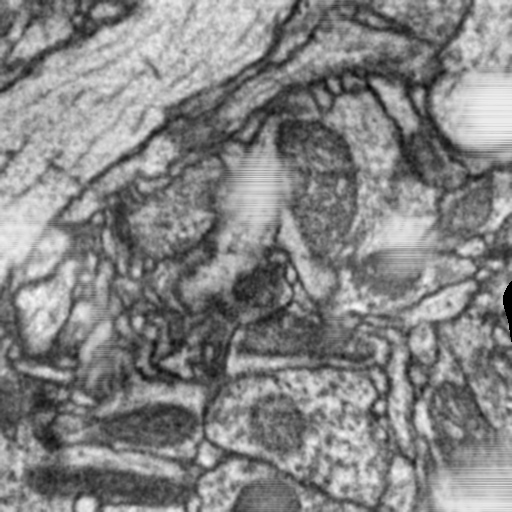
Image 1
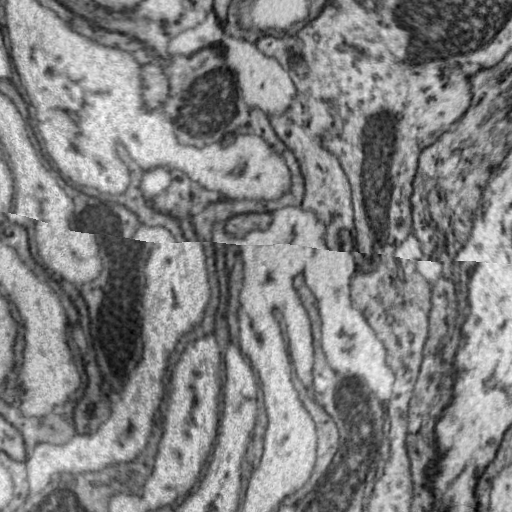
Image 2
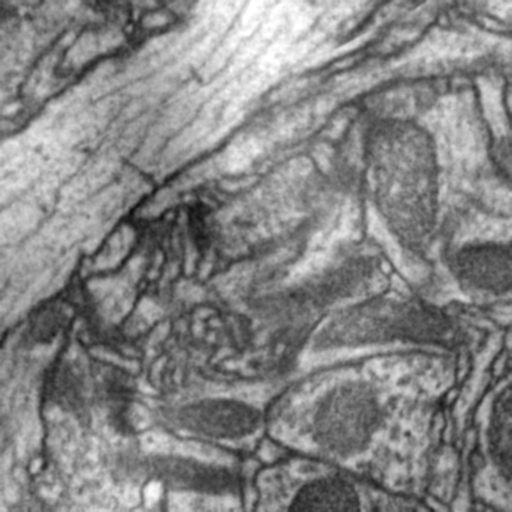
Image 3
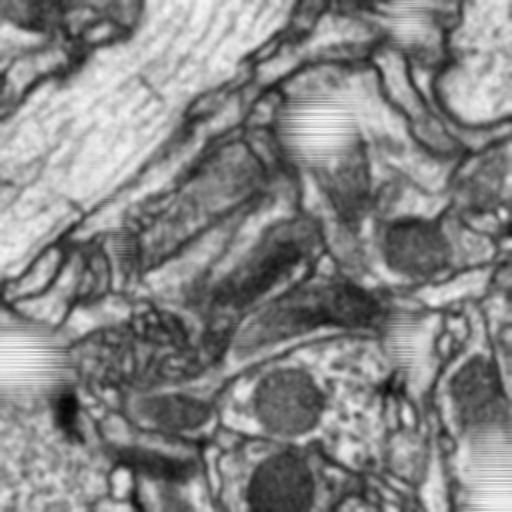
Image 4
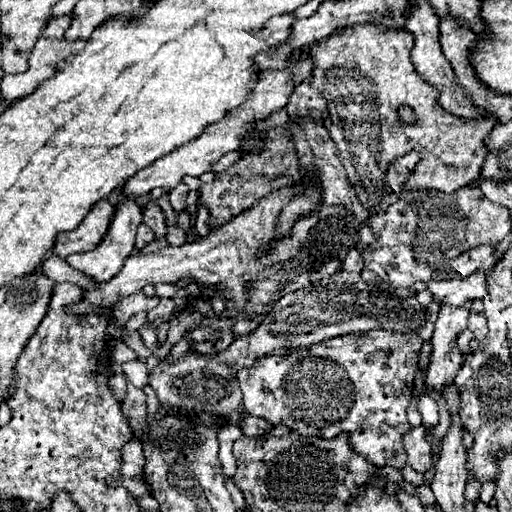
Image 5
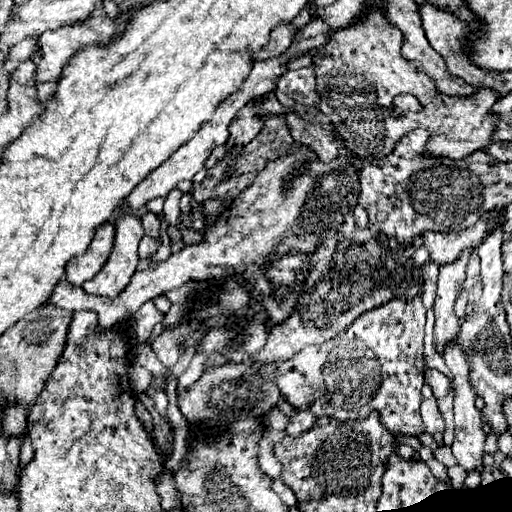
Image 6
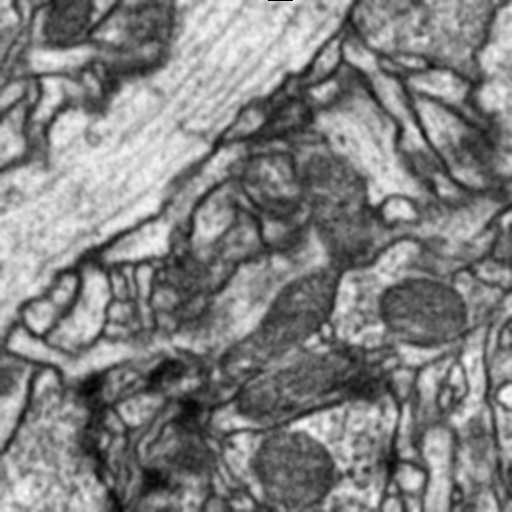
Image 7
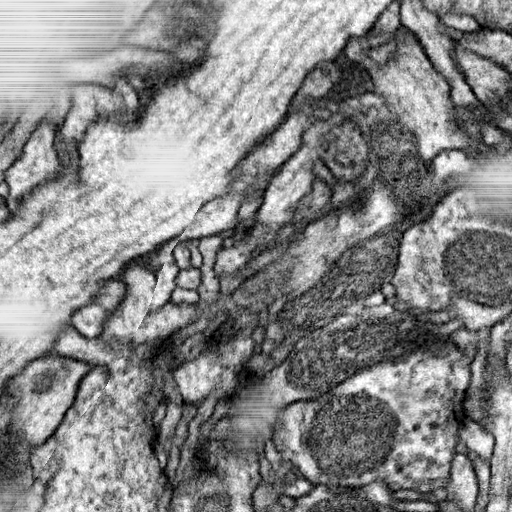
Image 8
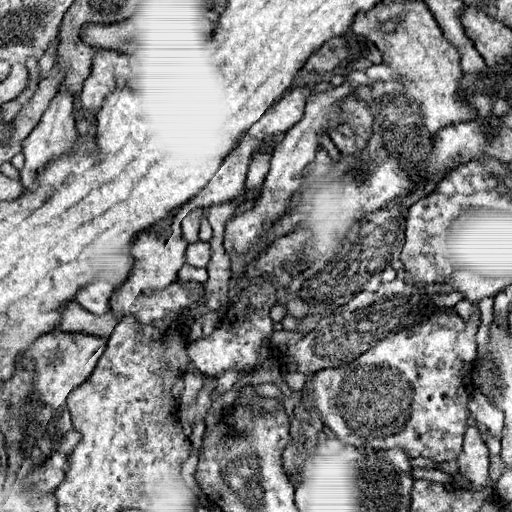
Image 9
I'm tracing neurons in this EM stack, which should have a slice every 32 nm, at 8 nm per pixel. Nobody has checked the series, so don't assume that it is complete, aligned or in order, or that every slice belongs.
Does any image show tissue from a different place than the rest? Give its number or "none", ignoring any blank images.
2

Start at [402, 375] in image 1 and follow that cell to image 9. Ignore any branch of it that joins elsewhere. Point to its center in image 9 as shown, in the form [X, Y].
[510, 297]

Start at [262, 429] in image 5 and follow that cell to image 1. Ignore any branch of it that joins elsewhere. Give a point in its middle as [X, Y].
[208, 455]

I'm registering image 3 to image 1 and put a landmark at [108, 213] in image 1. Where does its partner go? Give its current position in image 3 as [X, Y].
[181, 211]

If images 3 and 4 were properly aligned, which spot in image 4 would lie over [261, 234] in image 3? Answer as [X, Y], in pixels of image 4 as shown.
[189, 230]

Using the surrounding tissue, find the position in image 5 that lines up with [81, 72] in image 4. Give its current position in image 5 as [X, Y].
[149, 12]

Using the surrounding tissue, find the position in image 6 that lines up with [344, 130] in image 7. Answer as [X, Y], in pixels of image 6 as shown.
[357, 44]

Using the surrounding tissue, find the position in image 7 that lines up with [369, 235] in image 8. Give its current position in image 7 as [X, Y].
[305, 273]

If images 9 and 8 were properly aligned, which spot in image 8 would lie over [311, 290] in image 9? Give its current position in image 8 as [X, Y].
[293, 311]

